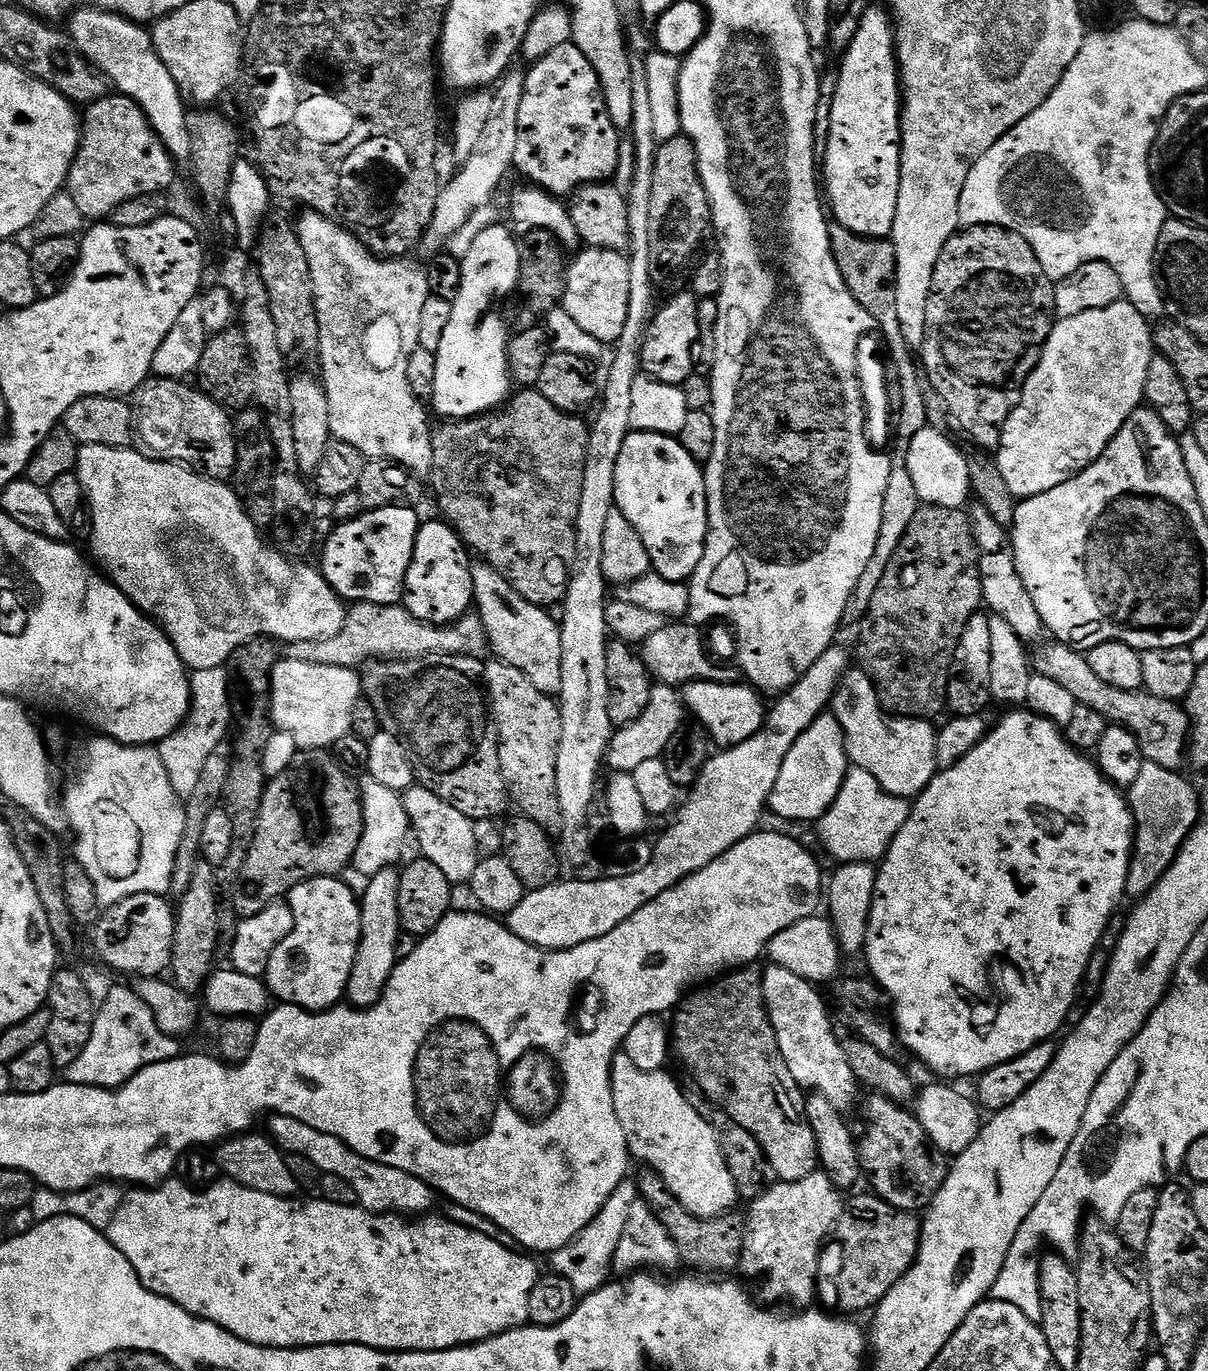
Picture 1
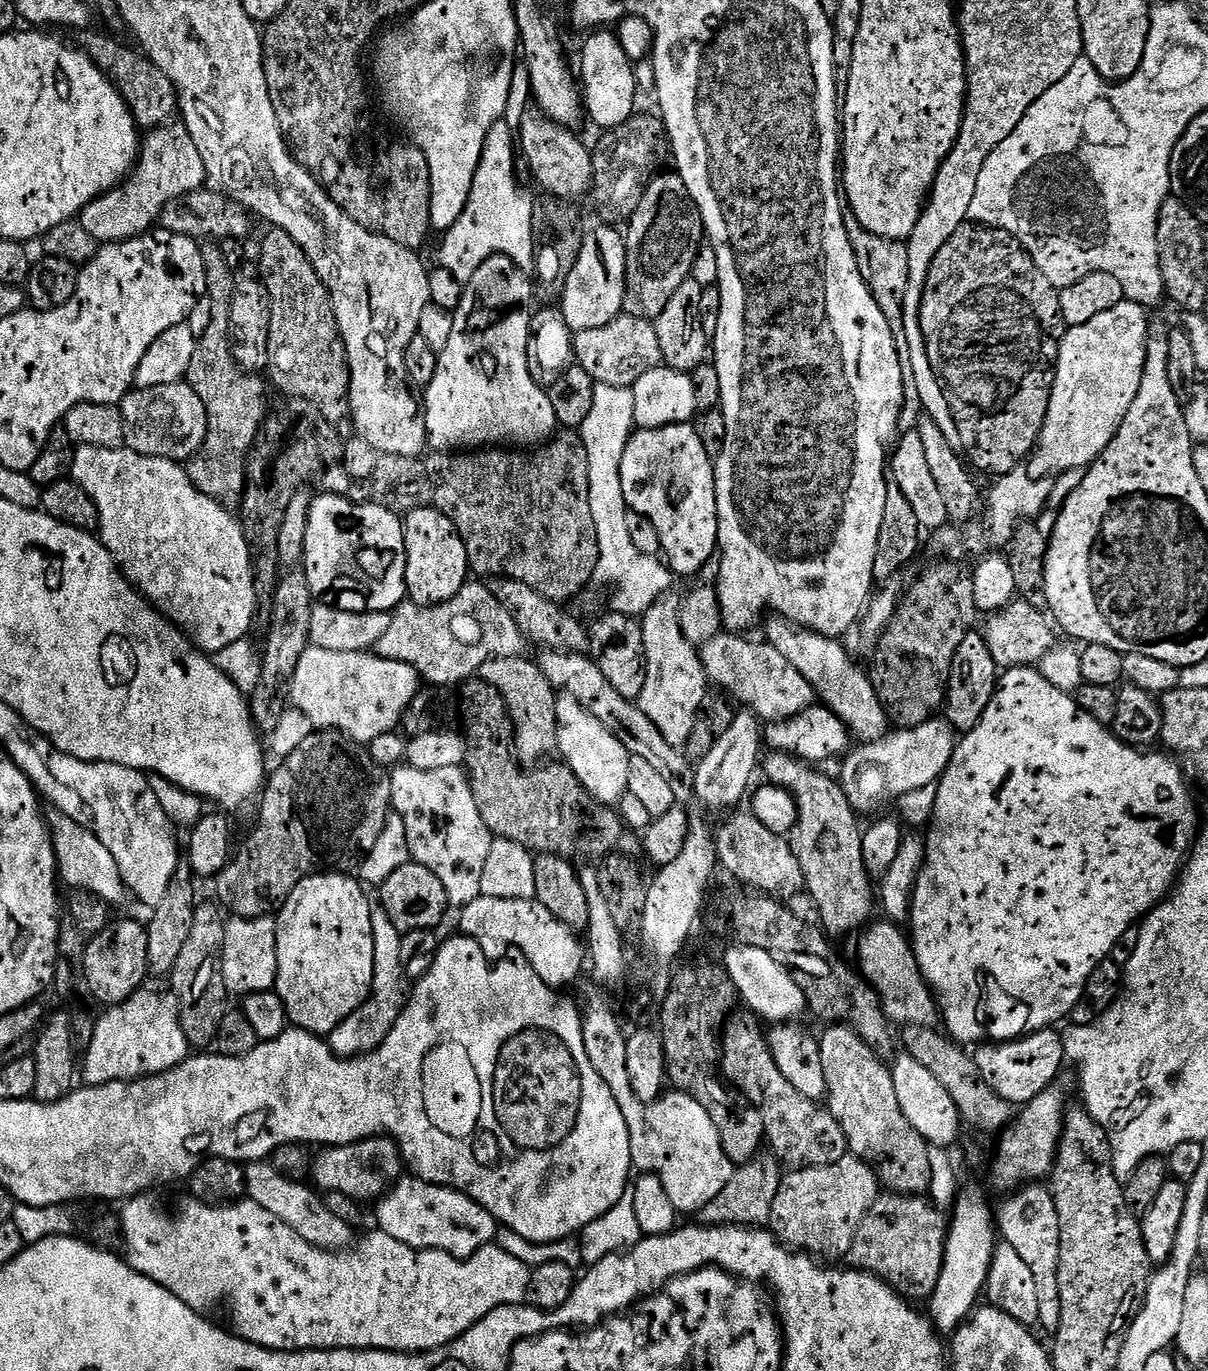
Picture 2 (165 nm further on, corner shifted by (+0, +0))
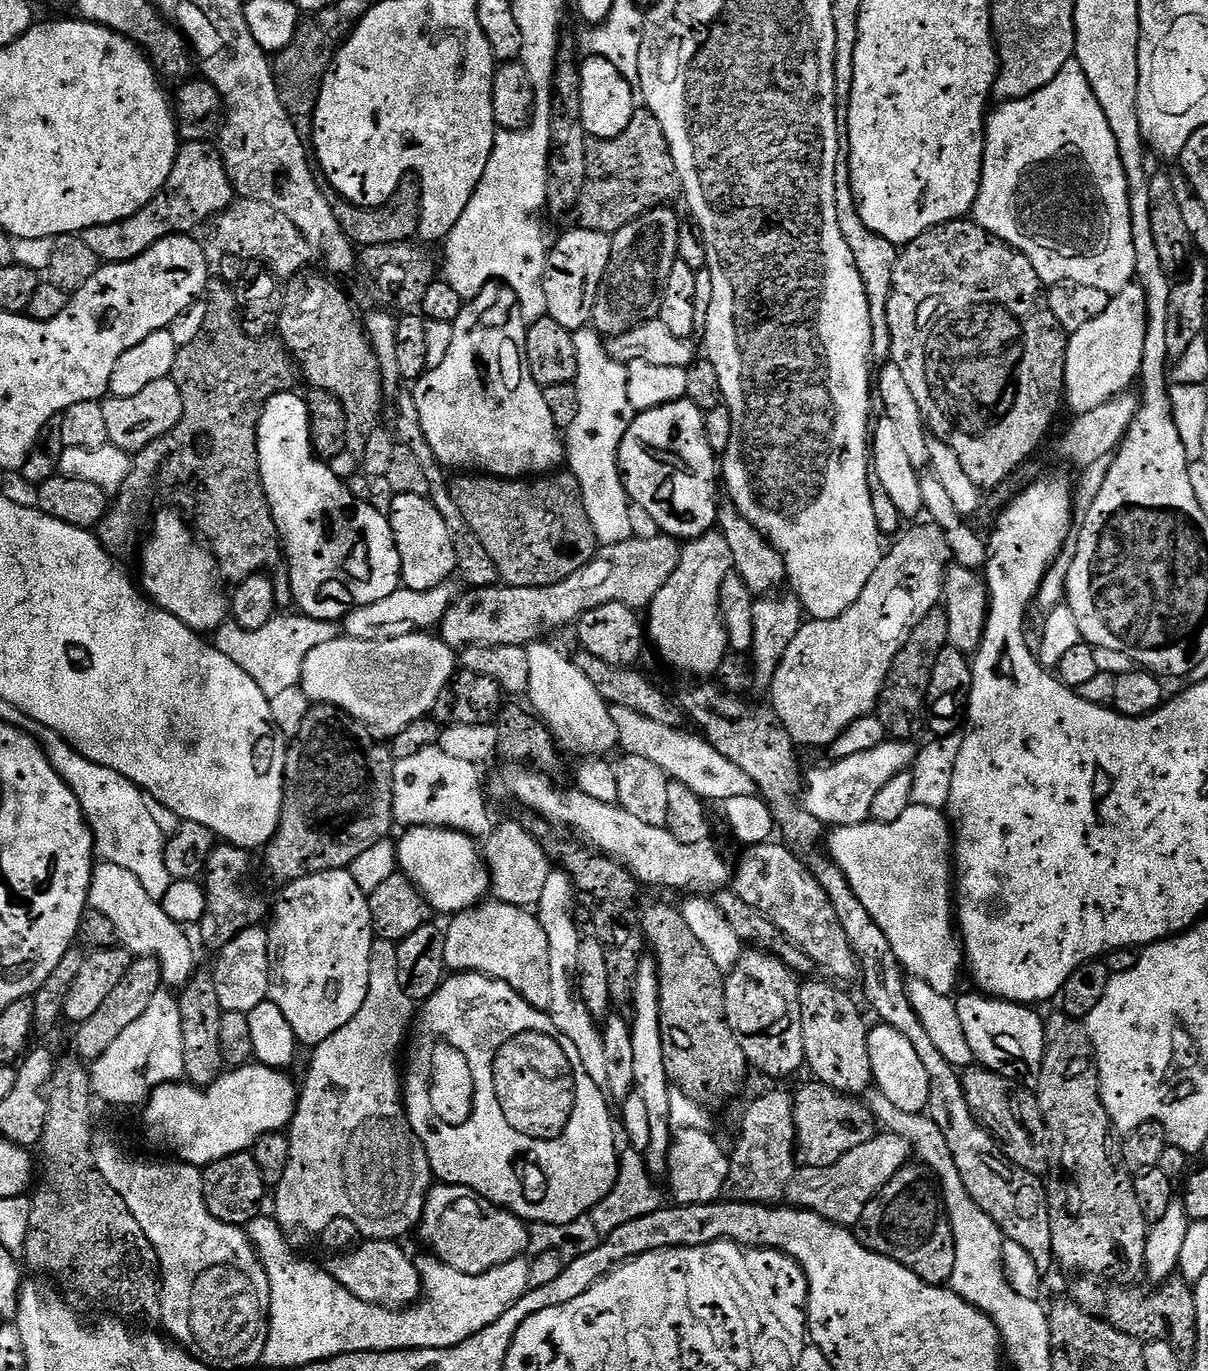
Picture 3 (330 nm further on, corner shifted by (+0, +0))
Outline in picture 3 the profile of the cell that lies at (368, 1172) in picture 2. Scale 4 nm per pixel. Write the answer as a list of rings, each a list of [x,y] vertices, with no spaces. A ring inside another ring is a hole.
[[[373,939],[372,953],[370,954],[370,986],[366,994],[366,1002],[362,1002],[362,1010],[358,1010],[358,1014],[354,1014],[354,1018],[350,1018],[350,1022],[346,1022],[346,1026],[342,1026],[342,1030],[338,1030],[338,1034],[330,1034],[330,1038],[326,1038],[326,1042],[315,1045],[311,1049],[312,1069],[309,1070],[304,1084],[302,1080],[302,1087],[299,1089],[296,1102],[296,1113],[292,1123],[286,1129],[286,1135],[290,1142],[290,1163],[286,1166],[286,1174],[282,1174],[282,1182],[275,1185],[274,1188],[274,1192],[276,1192],[274,1219],[284,1229],[285,1233],[293,1234],[292,1232],[301,1228],[304,1232],[322,1234],[326,1230],[326,1226],[330,1226],[330,1222],[334,1222],[334,1218],[350,1218],[350,1222],[354,1222],[354,1226],[358,1226],[361,1237],[369,1240],[399,1241],[400,1236],[406,1235],[411,1228],[413,1231],[419,1225],[428,1201],[428,1192],[434,1187],[434,1177],[430,1158],[426,1154],[426,1146],[422,1146],[418,1134],[414,1134],[414,1130],[408,1121],[408,1111],[404,1109],[402,1099],[402,1072],[401,1069],[400,1072],[396,1069],[396,1063],[399,1060],[401,1063],[402,1049],[409,1039],[413,1024],[414,1003],[406,997],[401,983],[398,982],[397,945],[390,940]]]

